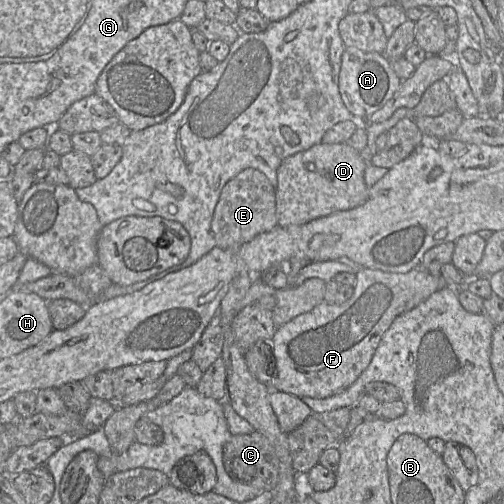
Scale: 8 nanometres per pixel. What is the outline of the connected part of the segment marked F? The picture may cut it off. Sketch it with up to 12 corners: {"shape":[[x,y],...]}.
{"shape":[[362,268],[352,297],[276,328],[271,388],[327,398],[393,320],[447,287]]}

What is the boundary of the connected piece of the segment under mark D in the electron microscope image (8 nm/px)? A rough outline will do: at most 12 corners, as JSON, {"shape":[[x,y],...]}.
{"shape":[[321,142],[277,170],[278,225],[364,204],[361,153]]}

